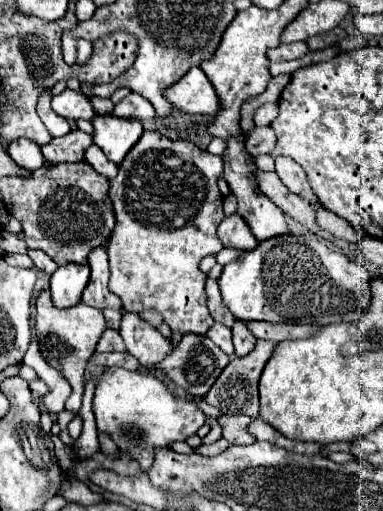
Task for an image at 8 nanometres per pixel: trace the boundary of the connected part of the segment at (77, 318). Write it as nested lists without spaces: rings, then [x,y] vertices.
[[[43,290],[37,296],[37,316],[35,316],[35,338],[39,342],[39,350],[43,354],[43,358],[47,360],[49,366],[57,368],[67,382],[71,384],[73,392],[65,404],[67,410],[73,410],[77,414],[79,406],[81,406],[81,398],[83,398],[83,372],[85,372],[85,364],[89,360],[89,356],[95,352],[95,346],[101,338],[101,334],[105,332],[105,318],[103,312],[97,308],[91,308],[83,302],[79,302],[79,306],[73,308],[55,308],[51,302],[51,294],[49,290]]]

